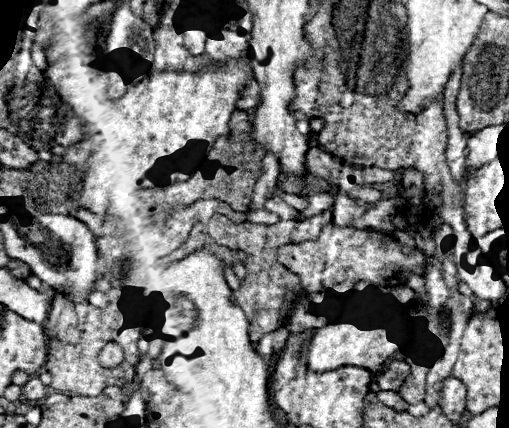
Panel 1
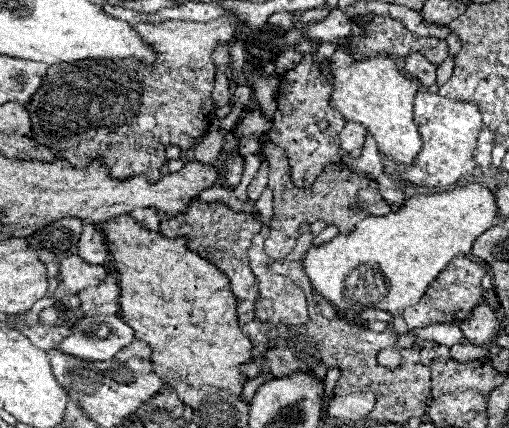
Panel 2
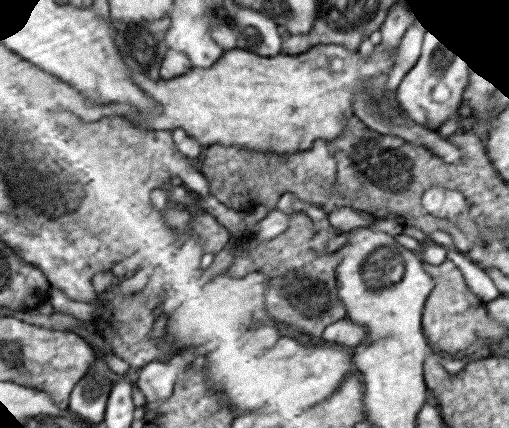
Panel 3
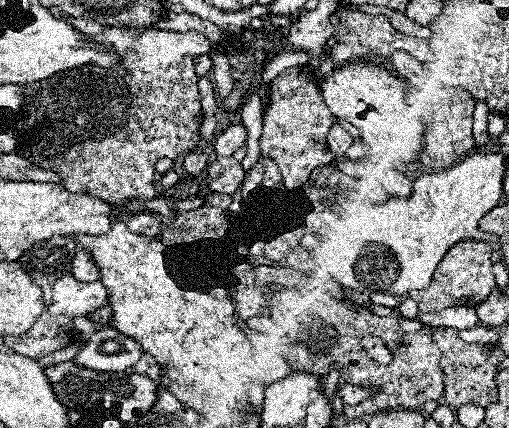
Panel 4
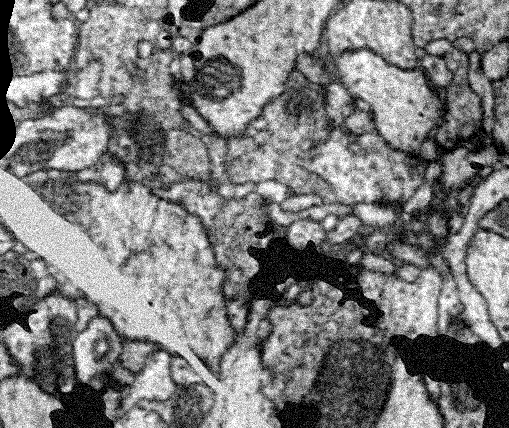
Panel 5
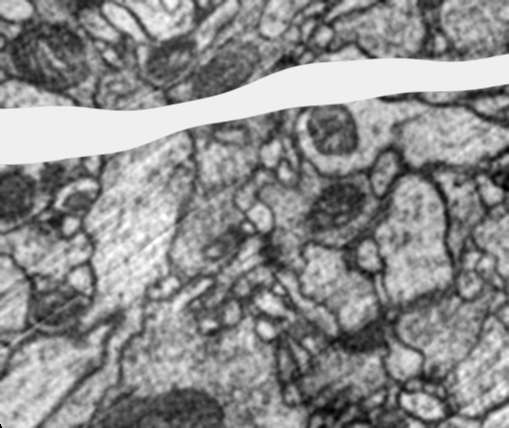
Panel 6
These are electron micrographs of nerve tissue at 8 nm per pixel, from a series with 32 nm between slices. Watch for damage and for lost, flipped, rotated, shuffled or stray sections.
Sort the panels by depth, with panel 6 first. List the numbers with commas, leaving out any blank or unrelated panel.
6, 3, 4, 5, 2, 1

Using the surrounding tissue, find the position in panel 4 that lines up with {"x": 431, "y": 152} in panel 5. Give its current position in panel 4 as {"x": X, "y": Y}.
{"x": 323, "y": 60}

